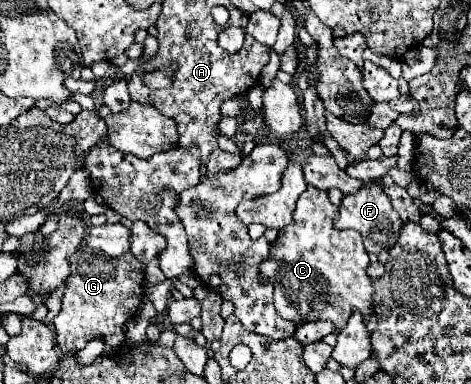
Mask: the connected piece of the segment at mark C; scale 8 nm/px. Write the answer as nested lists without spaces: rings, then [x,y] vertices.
[[[307,187],[297,199],[293,223],[283,227],[271,243],[271,255],[261,263],[261,275],[273,285],[275,309],[287,321],[331,321],[339,333],[339,317],[361,311],[367,321],[373,311],[373,285],[367,275],[369,255],[357,231],[337,231],[333,221],[339,211],[327,199],[327,191]]]

